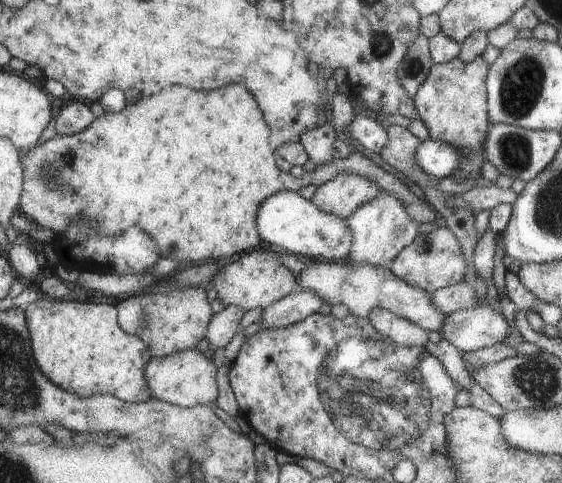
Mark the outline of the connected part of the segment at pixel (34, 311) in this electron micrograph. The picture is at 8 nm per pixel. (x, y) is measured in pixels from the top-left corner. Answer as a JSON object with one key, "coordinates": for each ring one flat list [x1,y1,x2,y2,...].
{"coordinates":[[40,295,26,306,25,317,38,364,58,386,82,397,112,395,129,403,152,398,145,377,152,351,147,342,120,328,116,306,93,301,58,301]]}

